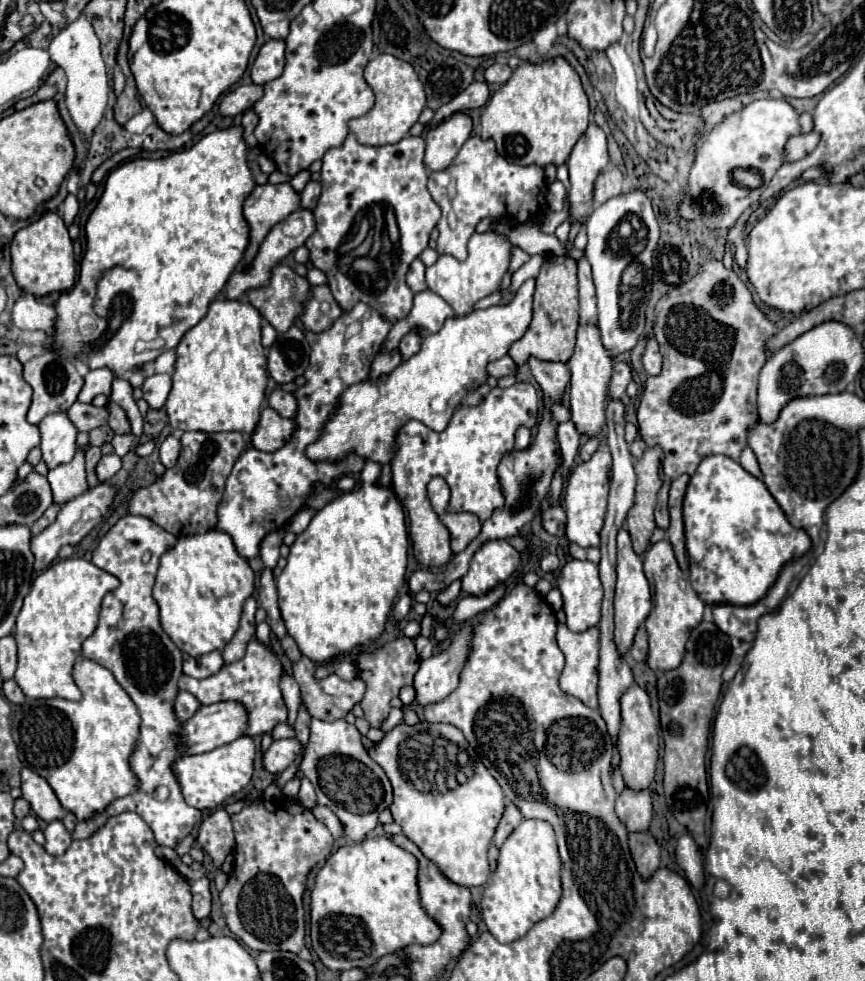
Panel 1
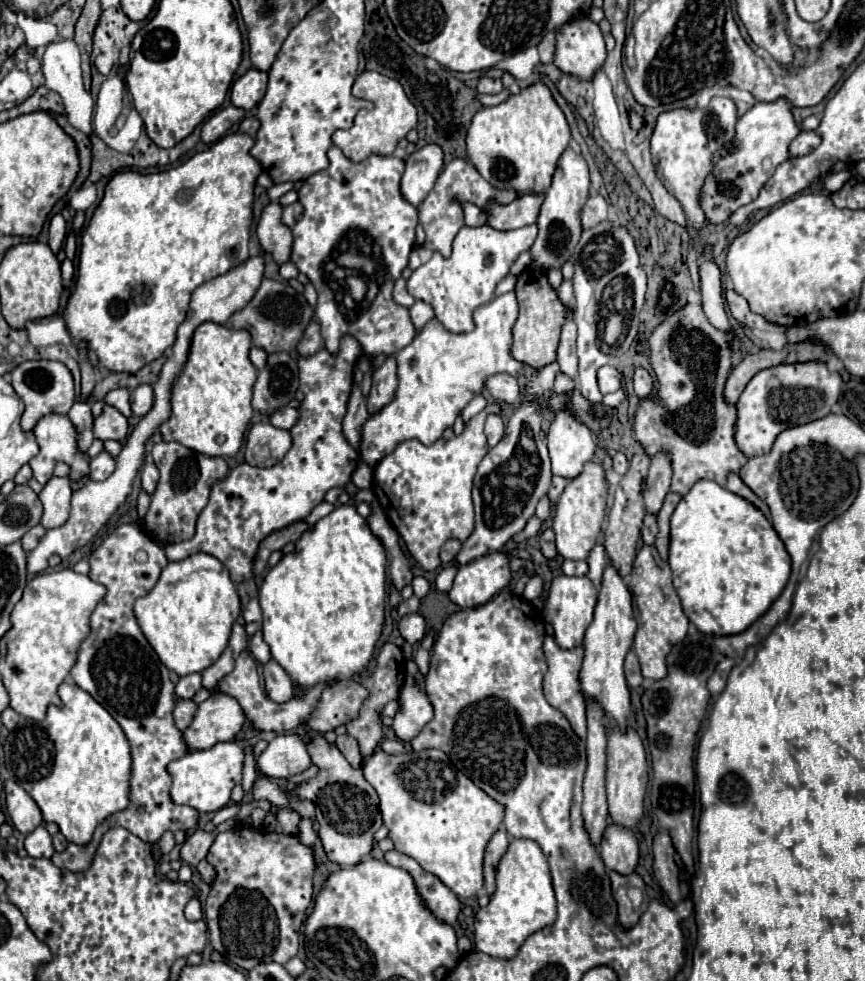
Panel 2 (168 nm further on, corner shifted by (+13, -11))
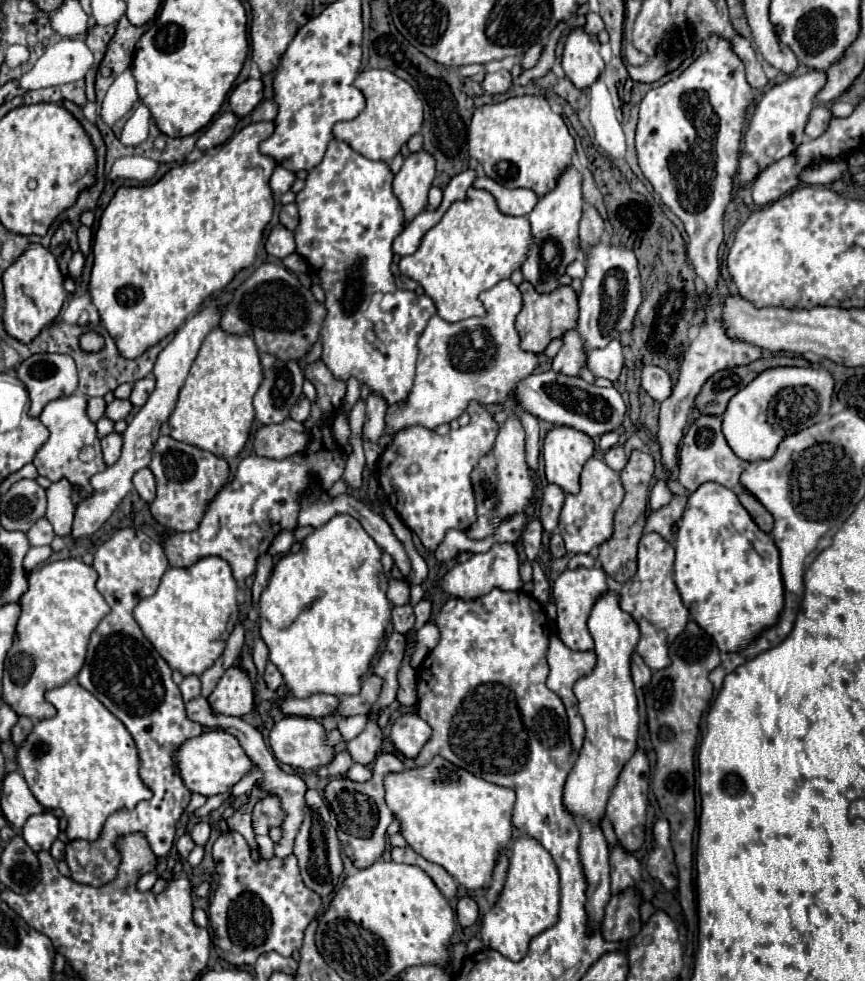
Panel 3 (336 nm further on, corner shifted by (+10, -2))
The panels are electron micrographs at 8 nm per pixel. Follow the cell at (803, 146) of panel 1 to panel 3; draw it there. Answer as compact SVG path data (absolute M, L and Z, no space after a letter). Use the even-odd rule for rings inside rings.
M815 107L815 109L811 111L811 119L809 119L807 127L805 127L807 137L811 137L811 139L819 137L819 135L829 127L831 119L833 119L833 113L831 113L829 107Z

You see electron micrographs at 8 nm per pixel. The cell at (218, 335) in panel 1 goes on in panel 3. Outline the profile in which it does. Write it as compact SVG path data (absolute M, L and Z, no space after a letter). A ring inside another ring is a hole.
M219 327L213 329L205 337L185 385L179 391L175 411L169 417L171 437L223 459L237 457L251 433L255 419L253 395L261 381L263 367L259 363L253 335L227 335Z

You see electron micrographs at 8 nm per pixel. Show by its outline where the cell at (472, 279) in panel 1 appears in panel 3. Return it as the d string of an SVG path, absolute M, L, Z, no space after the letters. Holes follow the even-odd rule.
M469 187L465 199L453 201L441 221L423 235L419 249L413 255L401 257L399 271L425 289L445 321L483 317L485 309L479 293L509 279L527 259L531 243L533 235L527 217L501 213L489 191Z

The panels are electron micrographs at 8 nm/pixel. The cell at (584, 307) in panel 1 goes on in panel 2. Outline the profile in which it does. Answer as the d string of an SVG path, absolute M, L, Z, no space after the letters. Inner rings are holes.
M572 310L566 312L566 322L562 326L562 338L558 346L558 364L560 370L572 378L578 376L578 356L576 356L576 324Z

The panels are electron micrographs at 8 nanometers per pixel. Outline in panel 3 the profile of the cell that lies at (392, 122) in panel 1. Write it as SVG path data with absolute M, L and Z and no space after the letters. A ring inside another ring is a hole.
M365 69L355 79L355 87L365 95L367 107L351 121L339 121L333 127L333 135L339 141L345 141L351 149L361 153L367 159L389 163L399 149L417 135L423 125L423 103L419 101L413 87L407 81L399 79L385 69Z

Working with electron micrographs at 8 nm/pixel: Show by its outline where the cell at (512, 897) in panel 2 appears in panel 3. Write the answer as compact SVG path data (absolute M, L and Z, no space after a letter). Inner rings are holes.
M519 837L511 843L511 861L507 883L499 903L483 917L481 939L489 949L499 951L511 961L527 955L529 941L553 927L559 919L559 873L553 857L531 837Z

